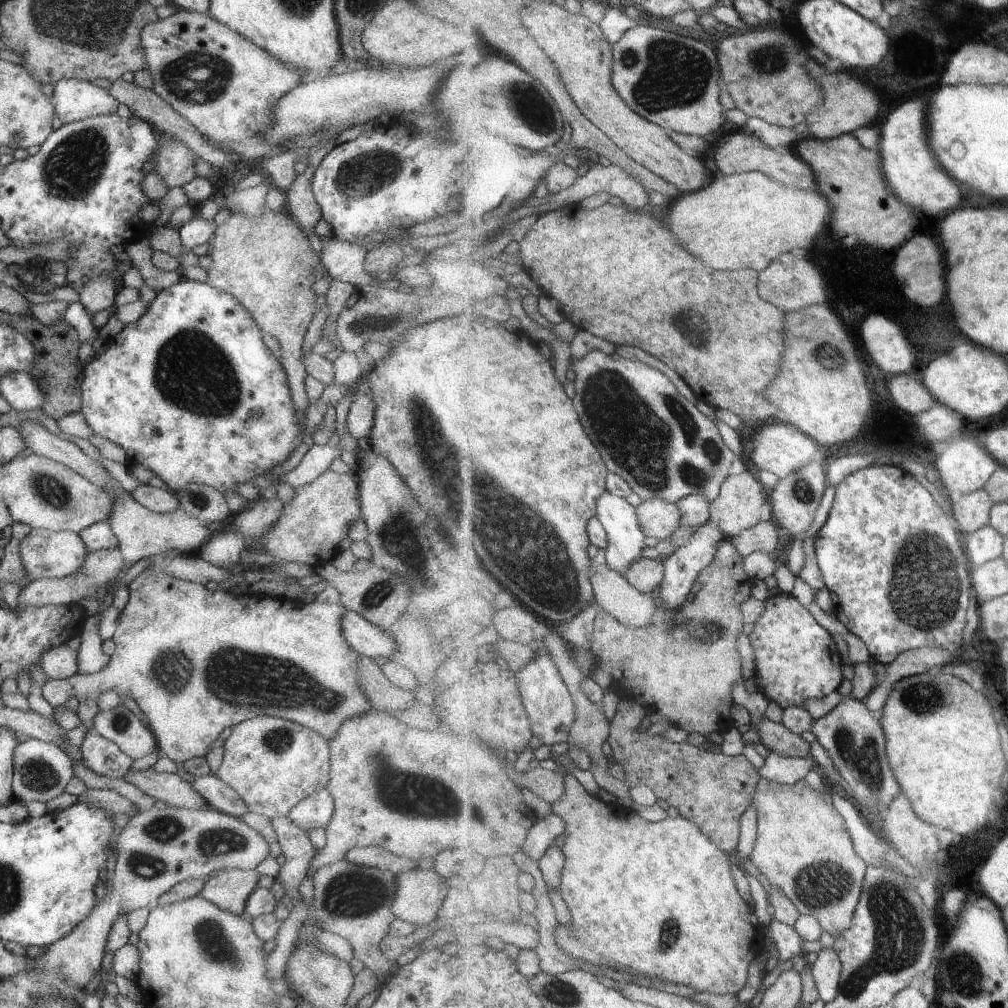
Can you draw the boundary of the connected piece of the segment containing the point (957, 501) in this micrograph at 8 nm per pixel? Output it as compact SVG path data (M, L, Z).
M981 489L974 493L957 496L951 500L953 516L957 518L963 534L970 535L990 524L994 502L990 494Z

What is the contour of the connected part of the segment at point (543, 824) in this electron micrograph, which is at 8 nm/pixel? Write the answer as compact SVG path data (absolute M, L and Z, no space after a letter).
M555 813L536 818L523 848L525 854L539 862L551 847L560 843L565 831L565 821Z

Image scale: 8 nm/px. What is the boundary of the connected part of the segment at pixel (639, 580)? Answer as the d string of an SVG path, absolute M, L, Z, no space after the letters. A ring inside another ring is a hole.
M641 558L634 562L626 574L633 588L642 593L653 593L665 578L665 567L659 559Z

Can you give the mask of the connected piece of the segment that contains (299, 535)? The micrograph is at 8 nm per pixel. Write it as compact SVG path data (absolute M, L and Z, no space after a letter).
M329 469L310 483L295 487L293 498L283 506L281 516L256 545L278 561L303 563L312 568L330 560L339 550L338 542L346 538L348 526L361 518L354 474Z

